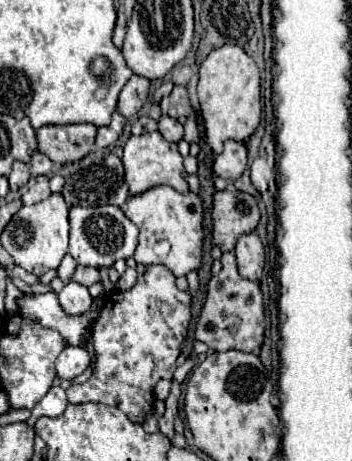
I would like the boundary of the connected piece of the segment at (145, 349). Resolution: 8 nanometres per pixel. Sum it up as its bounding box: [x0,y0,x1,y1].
[67,265,191,423]

